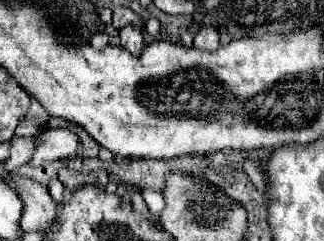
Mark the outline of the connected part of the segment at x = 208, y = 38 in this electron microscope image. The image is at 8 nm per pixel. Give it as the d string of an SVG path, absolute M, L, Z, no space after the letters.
M203 24L197 34L195 34L195 48L203 48L203 50L215 50L219 48L219 32L215 26L211 24Z

